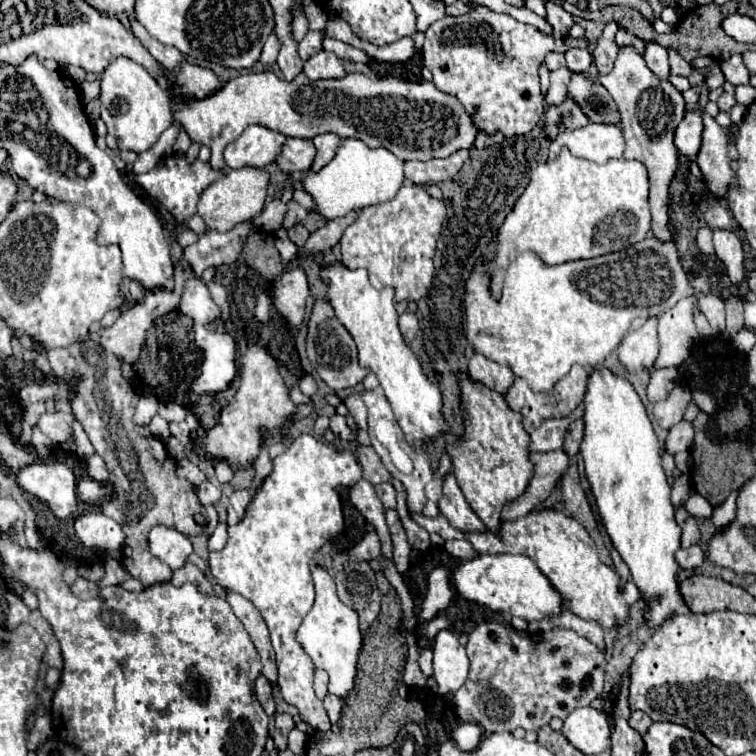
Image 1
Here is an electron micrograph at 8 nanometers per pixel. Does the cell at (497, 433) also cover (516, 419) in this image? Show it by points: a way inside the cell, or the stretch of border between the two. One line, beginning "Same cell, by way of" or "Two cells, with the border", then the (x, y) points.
Same cell, by way of (499, 417)

